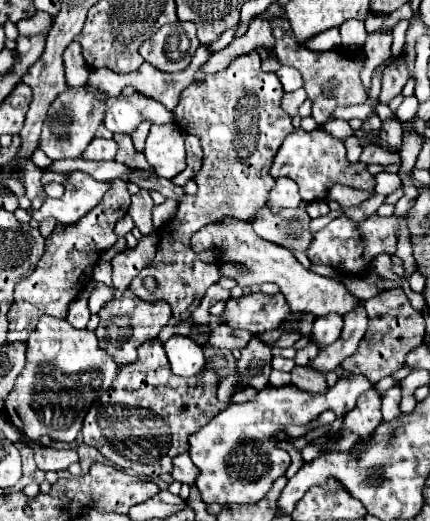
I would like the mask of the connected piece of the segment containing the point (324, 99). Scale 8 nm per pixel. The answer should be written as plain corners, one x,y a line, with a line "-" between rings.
284,36
282,40
276,40
274,54
282,64
290,64
296,70
300,70
304,78
304,90
308,94
308,100
312,100
312,118
322,126
332,118
334,108
338,106
354,106
364,104
368,100
366,88
362,88
360,72
366,58
354,58
346,54
344,50
326,50
326,52
312,52
300,44
296,44
292,38

